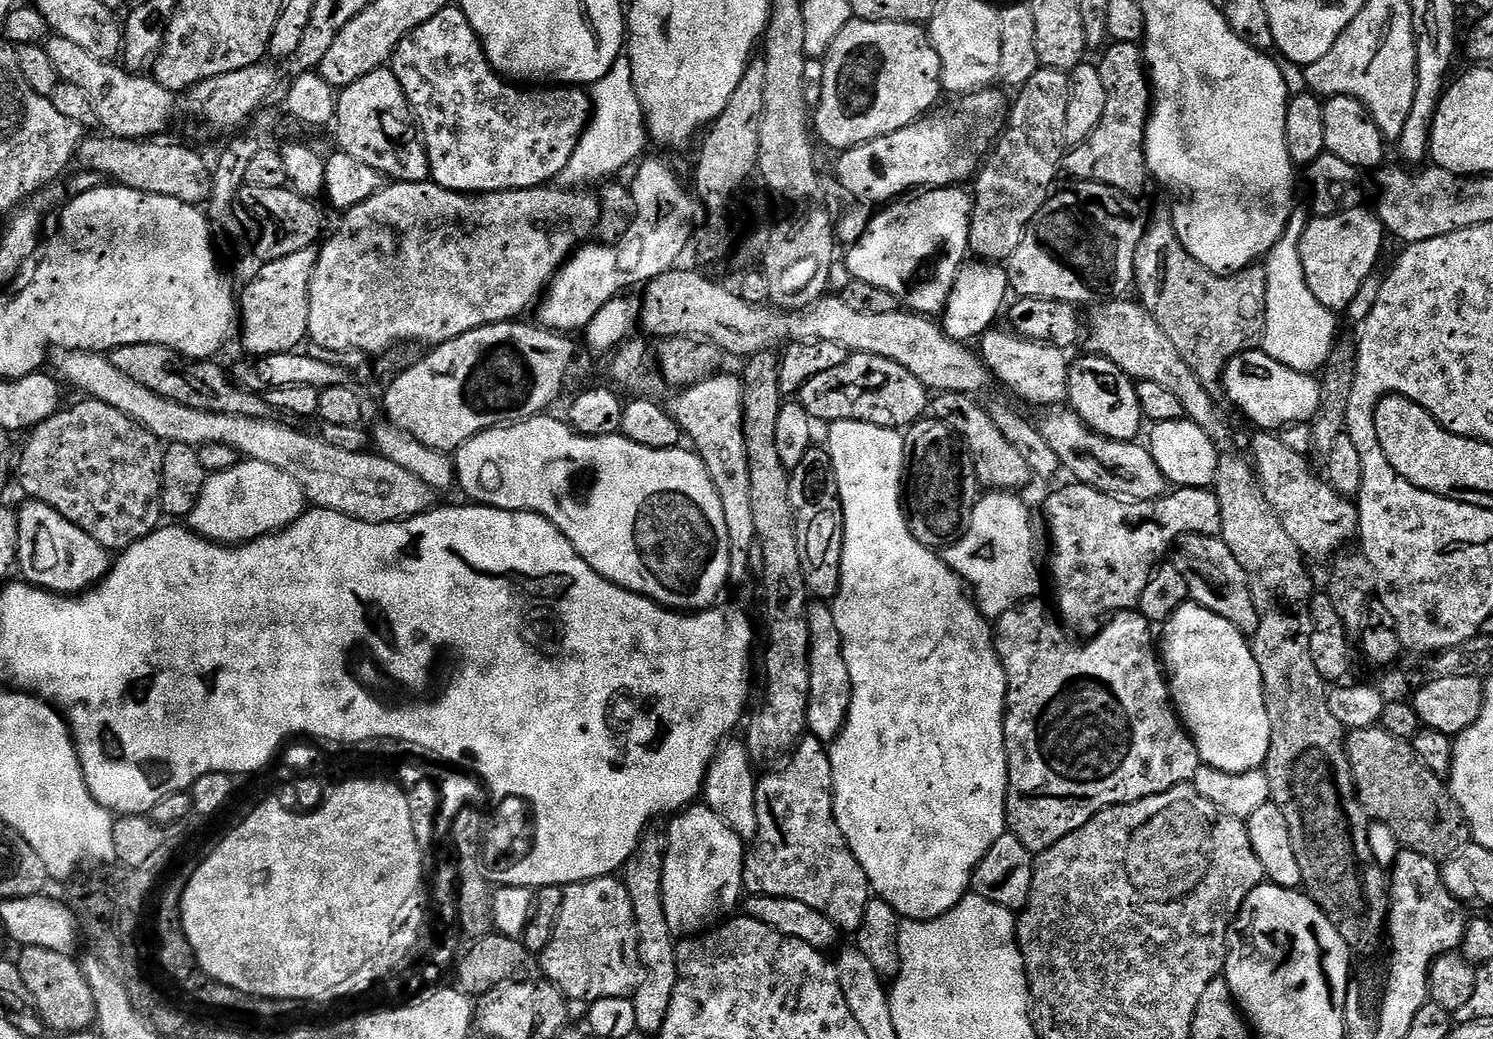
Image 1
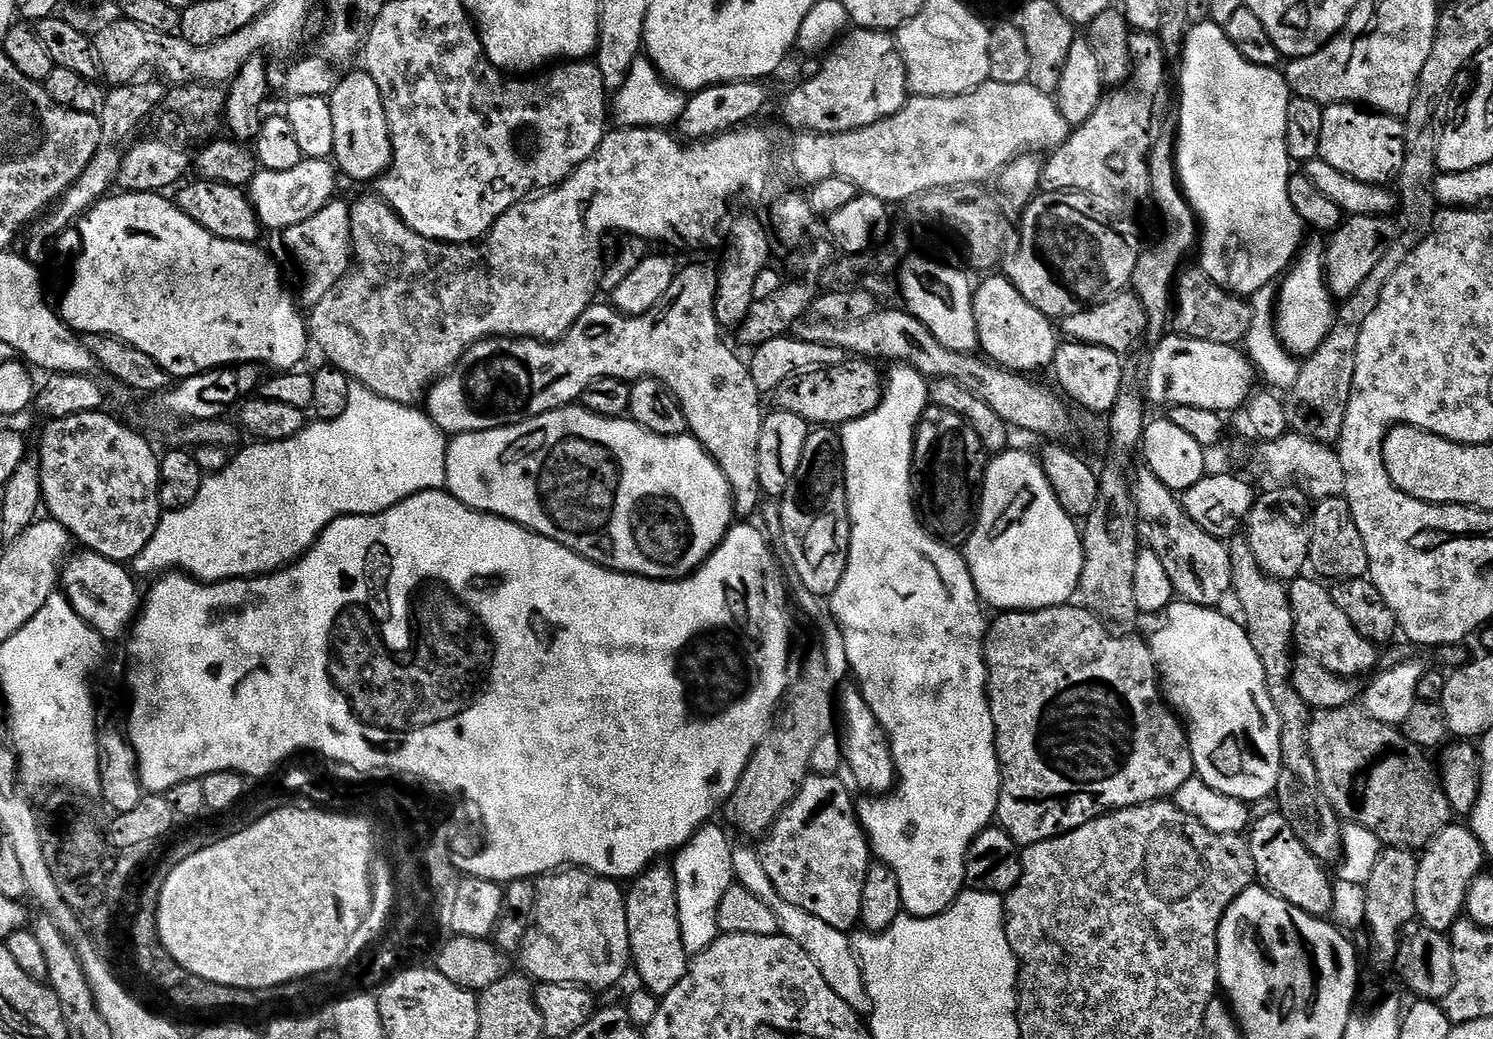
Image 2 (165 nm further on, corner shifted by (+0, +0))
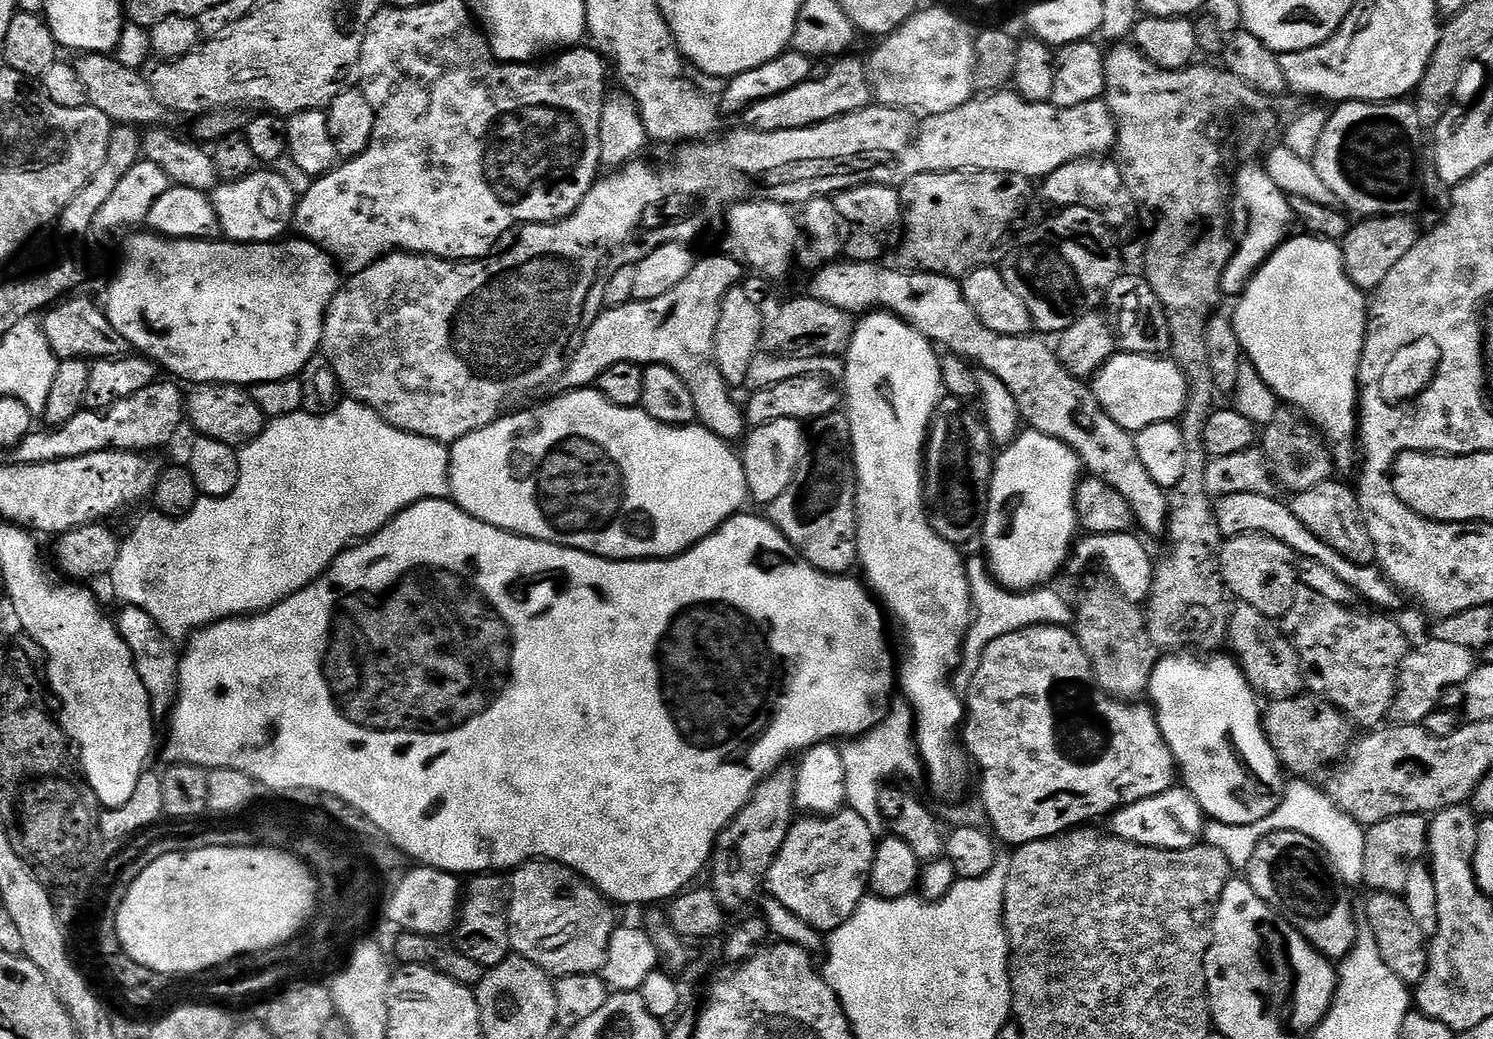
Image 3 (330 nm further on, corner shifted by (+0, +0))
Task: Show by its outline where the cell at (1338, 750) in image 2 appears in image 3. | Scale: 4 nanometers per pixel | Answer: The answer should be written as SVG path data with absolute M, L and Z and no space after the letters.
M1311 694L1271 701L1263 709L1262 719L1264 733L1280 760L1280 767L1296 778L1315 777L1315 772L1322 771L1324 764L1332 766L1343 761L1354 744L1352 721L1340 709L1329 706Z

